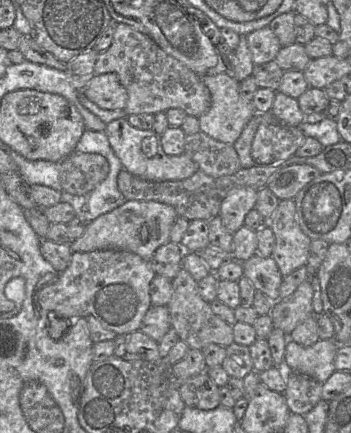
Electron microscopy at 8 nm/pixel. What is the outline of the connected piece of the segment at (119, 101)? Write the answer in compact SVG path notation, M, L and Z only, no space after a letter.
M116 73L94 75L79 92L106 110L124 109L128 99L127 91Z

